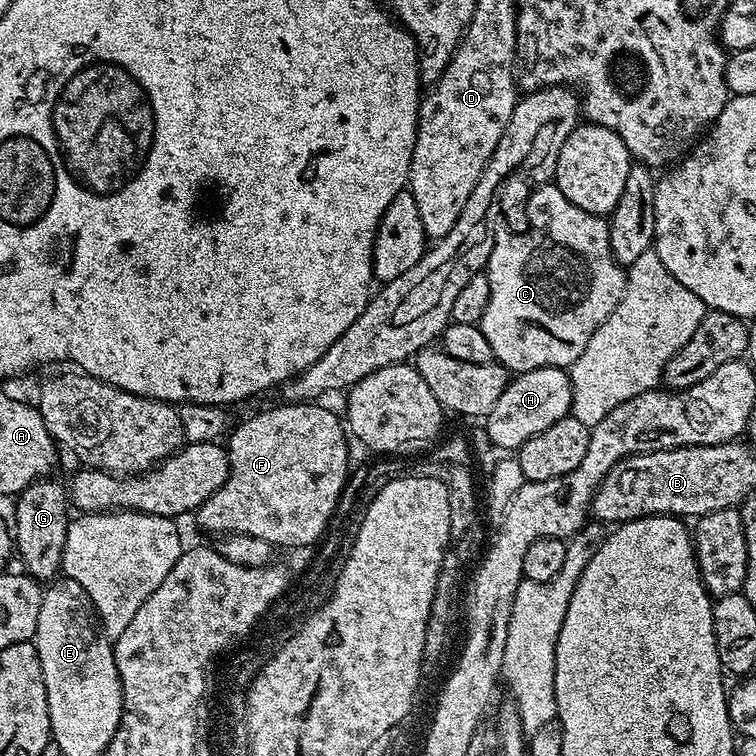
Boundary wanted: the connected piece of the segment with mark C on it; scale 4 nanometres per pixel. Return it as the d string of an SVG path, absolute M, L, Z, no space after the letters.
M549 182L539 185L535 191L536 193L528 200L528 229L525 232L514 232L506 235L503 233L497 237L494 250L490 250L486 269L490 298L486 302L486 310L479 322L482 334L486 334L486 342L490 342L493 357L512 374L529 372L539 368L563 368L565 370L571 368L572 363L578 358L578 354L582 354L582 350L586 350L586 342L590 342L590 334L594 334L594 330L598 330L598 326L602 326L602 322L606 322L606 318L610 318L614 306L618 306L618 302L628 285L625 265L619 264L610 250L608 220L574 206L574 202L570 202L570 198L566 198L566 194L562 194L562 190L558 190L555 183Z

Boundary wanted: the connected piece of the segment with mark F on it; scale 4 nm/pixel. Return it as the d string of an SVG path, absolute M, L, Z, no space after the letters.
M280 402L277 408L268 408L242 421L237 428L235 425L231 429L226 440L226 482L198 509L194 519L208 532L250 534L254 538L266 538L273 546L304 548L307 544L315 545L337 515L340 495L348 480L347 439L341 417L322 410L315 402Z

